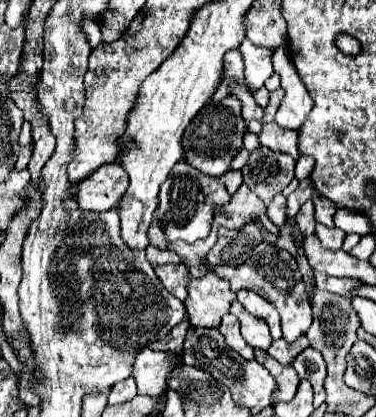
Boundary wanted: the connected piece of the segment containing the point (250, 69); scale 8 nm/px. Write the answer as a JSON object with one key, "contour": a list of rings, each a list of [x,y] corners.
{"contour":[[[243,40],[241,48],[243,60],[245,60],[245,82],[249,90],[257,90],[263,86],[263,82],[273,74],[271,66],[271,48],[253,46],[249,40]]]}

